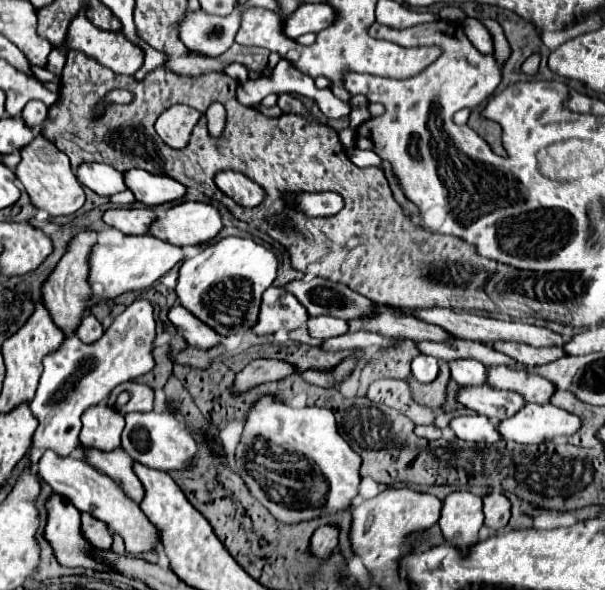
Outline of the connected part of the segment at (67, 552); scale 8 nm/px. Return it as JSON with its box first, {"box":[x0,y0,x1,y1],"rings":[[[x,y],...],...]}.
{"box":[44,492,114,572],"rings":[[[52,492],[46,500],[46,528],[44,528],[44,536],[46,540],[52,544],[56,558],[60,560],[60,564],[64,566],[82,566],[82,568],[92,568],[92,570],[102,570],[102,572],[112,572],[114,568],[96,560],[90,552],[92,552],[92,544],[86,542],[80,534],[80,512],[72,506],[72,502],[68,502],[64,496]]]}

